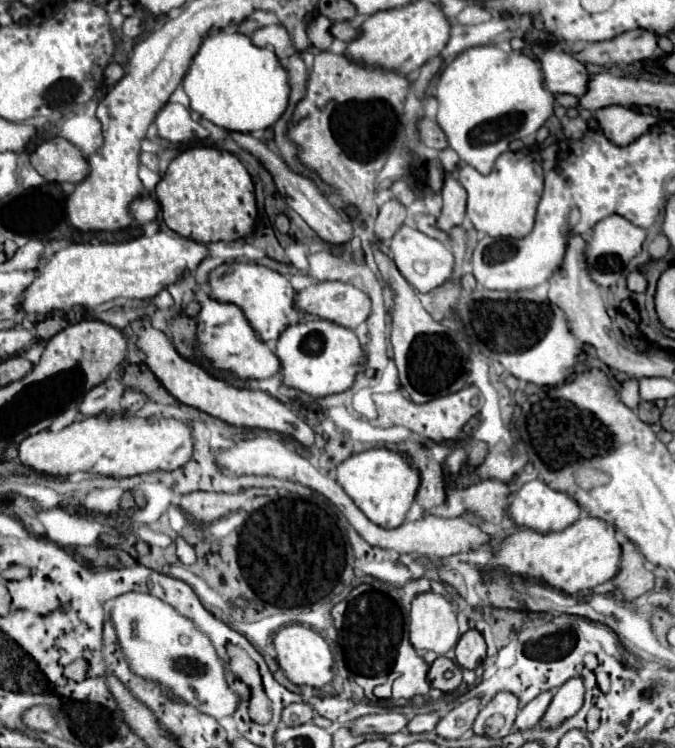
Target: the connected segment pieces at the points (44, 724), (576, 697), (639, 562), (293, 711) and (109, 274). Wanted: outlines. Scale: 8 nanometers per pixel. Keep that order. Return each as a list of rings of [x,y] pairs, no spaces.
[[[32,707],[24,713],[24,723],[34,731],[54,731],[58,723],[54,723],[54,713],[50,707]]]
[[[578,677],[568,679],[562,687],[558,687],[546,715],[542,717],[542,725],[544,727],[556,727],[564,719],[572,717],[582,707],[584,693],[586,693],[586,687],[584,687],[582,679],[578,679]]]
[[[618,533],[618,541],[622,545],[622,563],[618,575],[614,577],[614,583],[616,589],[622,591],[622,597],[630,601],[652,591],[656,577],[644,565],[646,559],[642,559],[642,553],[638,551],[638,547],[634,547],[634,543],[630,543],[630,539],[626,539],[626,535]]]
[[[292,703],[282,711],[282,721],[288,727],[304,725],[314,719],[314,707],[310,703]]]
[[[161,227],[152,237],[137,237],[118,243],[72,243],[54,253],[34,283],[24,291],[22,309],[26,313],[48,313],[54,309],[68,309],[74,305],[96,307],[100,303],[124,297],[146,299],[158,295],[170,285],[178,285],[186,275],[194,273],[200,261],[208,255],[204,243],[186,239]]]

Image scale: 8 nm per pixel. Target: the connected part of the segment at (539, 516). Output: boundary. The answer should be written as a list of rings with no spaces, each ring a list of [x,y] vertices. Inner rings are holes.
[[[534,479],[528,481],[514,497],[512,503],[508,507],[508,515],[522,527],[530,527],[536,531],[560,531],[568,525],[572,525],[582,513],[582,507],[578,505],[578,501],[570,495],[566,495],[564,491],[554,491],[552,487],[548,487],[546,483],[542,483],[542,479]]]

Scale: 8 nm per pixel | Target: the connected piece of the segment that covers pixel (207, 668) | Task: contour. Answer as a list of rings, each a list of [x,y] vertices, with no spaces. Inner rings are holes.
[[[126,593],[114,599],[112,621],[116,625],[118,643],[136,675],[162,683],[168,691],[176,695],[176,699],[192,703],[196,709],[216,719],[228,717],[238,709],[238,695],[226,685],[226,667],[222,659],[218,657],[214,645],[210,643],[210,637],[198,631],[198,627],[194,627],[194,623],[190,623],[190,619],[180,615],[174,607],[170,607],[168,603],[162,603],[158,597],[148,593]]]

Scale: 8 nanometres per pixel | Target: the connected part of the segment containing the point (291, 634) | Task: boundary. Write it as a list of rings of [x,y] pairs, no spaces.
[[[286,625],[274,635],[274,647],[278,653],[278,663],[284,669],[286,677],[296,685],[308,685],[308,687],[322,687],[332,681],[332,651],[326,639],[316,633],[312,627],[306,625]]]

